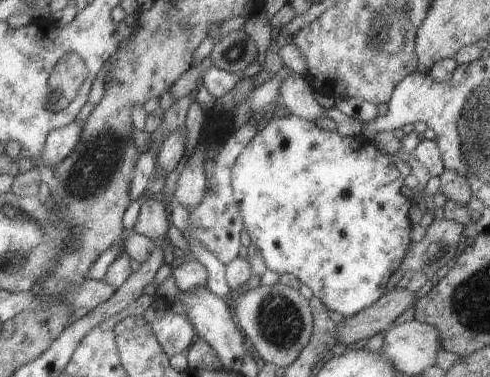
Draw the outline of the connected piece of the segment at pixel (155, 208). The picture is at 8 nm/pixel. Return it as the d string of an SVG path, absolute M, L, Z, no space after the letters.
M146 198L138 209L138 216L132 231L154 241L166 235L168 229L169 208L163 203Z

